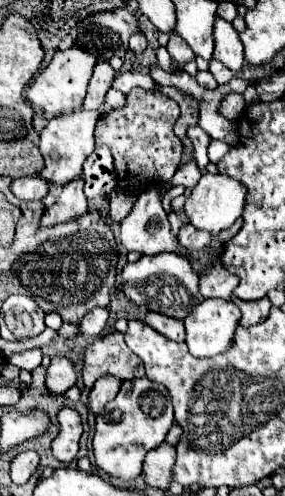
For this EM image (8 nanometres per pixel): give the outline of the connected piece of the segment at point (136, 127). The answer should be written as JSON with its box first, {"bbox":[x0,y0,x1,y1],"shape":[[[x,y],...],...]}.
{"bbox":[95,87,183,189],"shape":[[[141,87],[131,89],[131,93],[127,95],[125,107],[101,115],[101,119],[97,121],[97,127],[95,127],[95,141],[97,141],[97,145],[107,145],[111,149],[121,189],[135,189],[145,183],[163,183],[173,177],[173,173],[177,171],[177,165],[179,165],[181,149],[183,149],[181,139],[175,137],[175,133],[173,133],[173,125],[177,119],[179,119],[179,105],[173,99],[165,97],[159,91],[145,91]]]}

